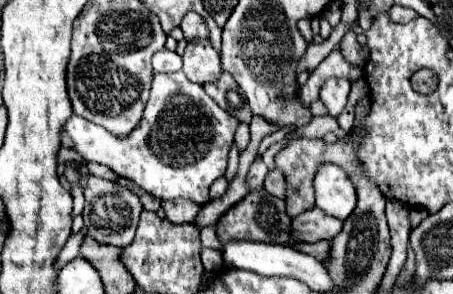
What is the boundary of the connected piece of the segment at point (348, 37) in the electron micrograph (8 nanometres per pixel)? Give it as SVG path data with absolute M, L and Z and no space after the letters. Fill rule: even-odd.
M350 30L350 32L346 32L344 34L344 38L342 38L342 42L340 42L340 52L342 52L342 56L352 64L352 66L364 66L366 64L366 60L368 60L368 56L370 56L370 52L368 52L368 48L362 48L358 42L356 42L356 34Z

